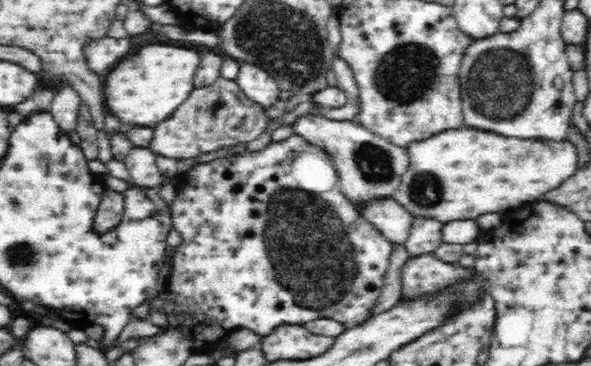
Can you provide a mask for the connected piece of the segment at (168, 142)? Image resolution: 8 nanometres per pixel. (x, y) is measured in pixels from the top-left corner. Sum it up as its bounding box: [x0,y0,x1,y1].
[150,78,267,160]

